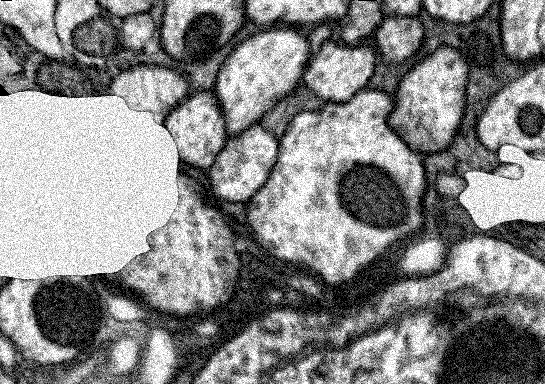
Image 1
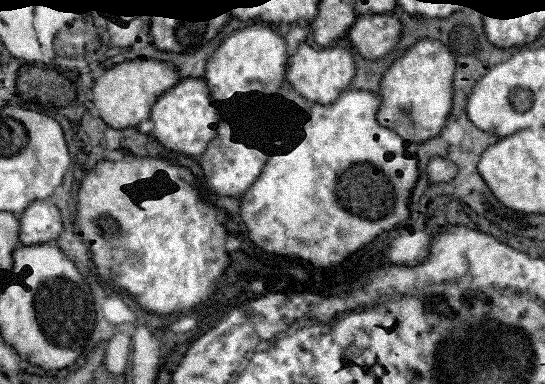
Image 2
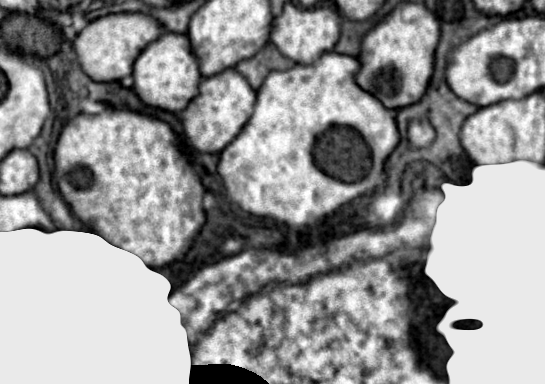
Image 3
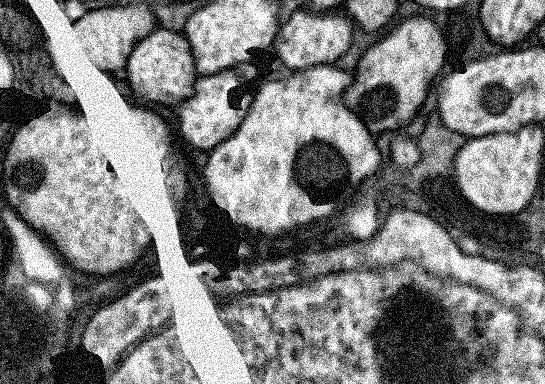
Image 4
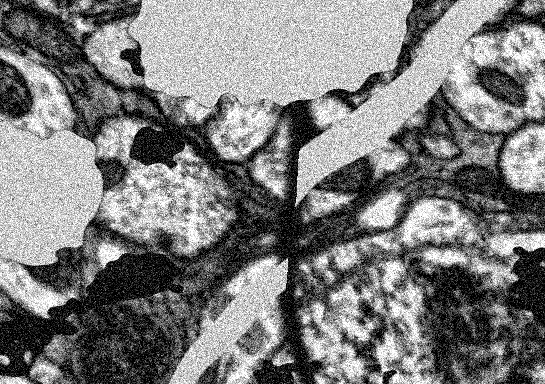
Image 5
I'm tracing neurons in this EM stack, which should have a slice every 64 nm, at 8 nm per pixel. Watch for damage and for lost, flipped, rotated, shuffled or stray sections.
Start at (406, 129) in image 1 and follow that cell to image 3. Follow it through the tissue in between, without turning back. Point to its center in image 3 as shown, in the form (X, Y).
(397, 61)

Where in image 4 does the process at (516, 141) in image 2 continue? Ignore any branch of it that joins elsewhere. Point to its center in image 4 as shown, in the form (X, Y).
(499, 173)

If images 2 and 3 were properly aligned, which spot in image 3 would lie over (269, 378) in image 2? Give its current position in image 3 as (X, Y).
(241, 337)

